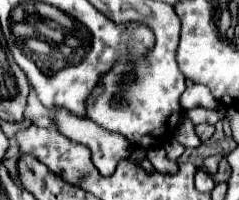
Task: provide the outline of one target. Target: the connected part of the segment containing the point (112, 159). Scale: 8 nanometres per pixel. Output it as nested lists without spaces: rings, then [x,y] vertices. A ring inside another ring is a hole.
[[[57,111],[53,119],[65,137],[91,149],[93,163],[105,177],[113,175],[121,157],[131,155],[131,143],[127,143],[121,133],[111,133],[89,119],[77,119],[65,111]]]

